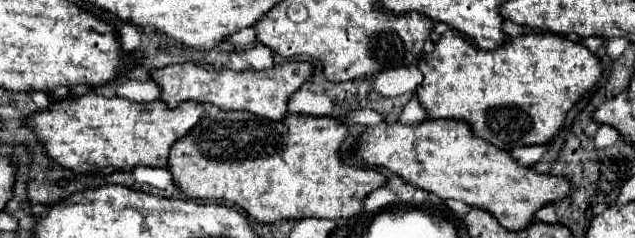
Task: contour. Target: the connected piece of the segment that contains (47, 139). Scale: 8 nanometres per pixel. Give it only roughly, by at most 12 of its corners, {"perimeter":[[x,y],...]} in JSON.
{"perimeter":[[94,91],[28,119],[76,171],[168,167],[206,117]]}

